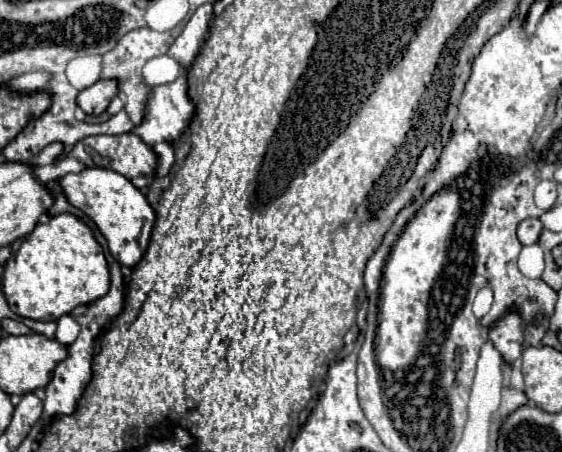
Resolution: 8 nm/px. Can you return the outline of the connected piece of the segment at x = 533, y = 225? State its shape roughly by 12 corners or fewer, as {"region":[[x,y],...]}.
{"region":[[527,218],[517,228],[521,244],[535,244],[543,230],[537,218]]}

